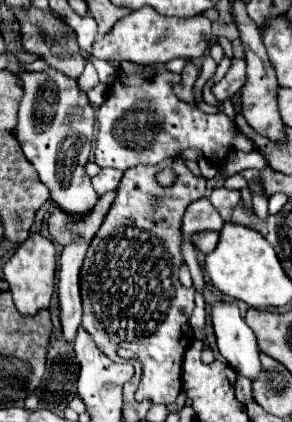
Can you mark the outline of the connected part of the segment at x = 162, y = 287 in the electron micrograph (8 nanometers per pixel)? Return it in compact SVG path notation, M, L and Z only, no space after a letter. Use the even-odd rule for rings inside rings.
M165 159L157 165L137 165L123 173L123 179L117 187L117 197L91 241L85 265L81 269L81 301L83 301L83 319L81 327L93 335L99 349L103 349L111 359L117 359L117 349L131 349L139 353L143 365L143 391L147 403L167 405L177 399L181 393L181 367L183 355L189 343L193 341L193 331L189 325L191 311L195 307L193 295L195 289L187 289L179 283L179 267L183 263L179 245L181 245L181 219L189 203L205 197L205 179L195 177L181 159ZM163 167L173 167L177 181L173 187L163 189L155 181L155 173Z

